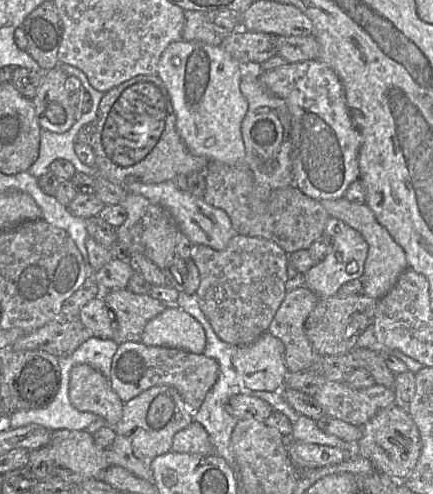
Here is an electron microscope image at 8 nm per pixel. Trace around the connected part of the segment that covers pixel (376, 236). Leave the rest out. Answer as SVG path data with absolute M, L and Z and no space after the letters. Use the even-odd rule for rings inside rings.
M341 198L321 200L320 204L330 216L342 220L359 231L368 243L364 272L359 278L363 281L364 294L379 301L391 290L400 274L408 267L405 251L392 238L388 230L377 221L373 211L366 203L354 203Z

